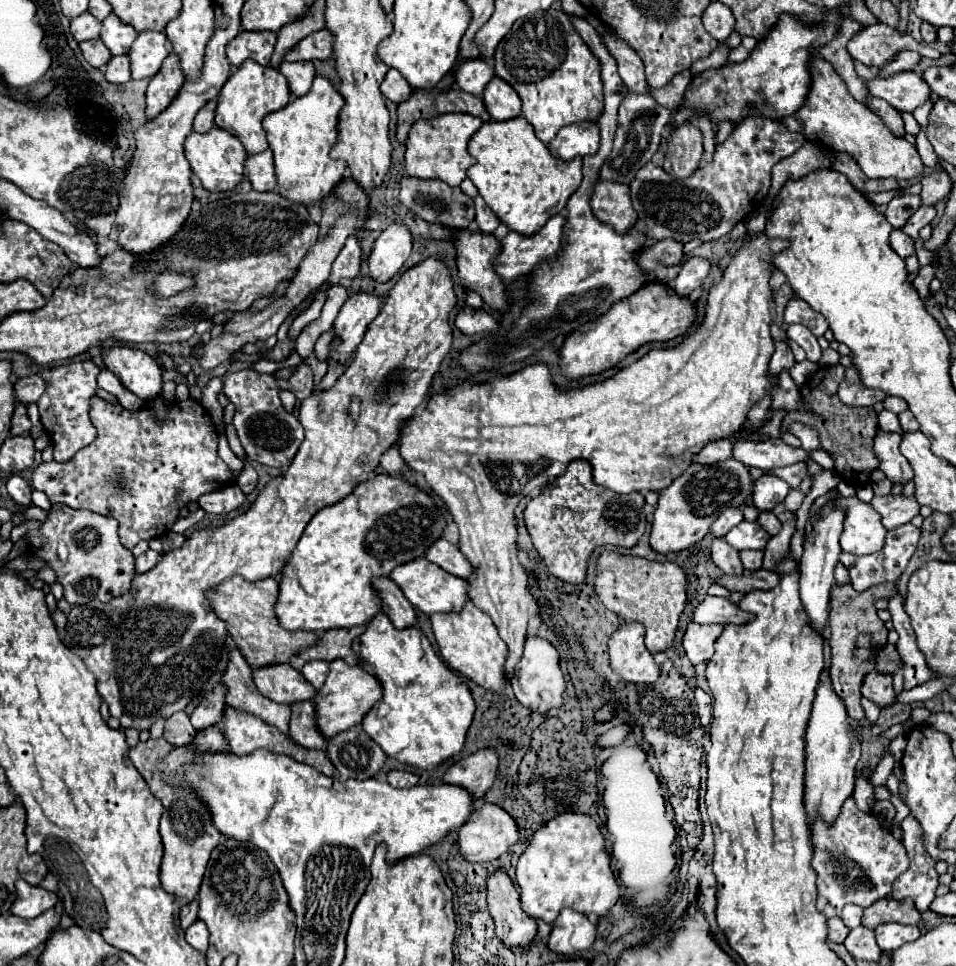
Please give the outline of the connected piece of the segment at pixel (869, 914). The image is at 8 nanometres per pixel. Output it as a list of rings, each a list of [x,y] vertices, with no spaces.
[[[891,896],[881,898],[873,902],[873,906],[867,906],[863,912],[863,926],[865,928],[877,928],[885,922],[899,922],[899,924],[919,924],[921,912],[913,906],[913,902],[907,900],[895,900]]]

